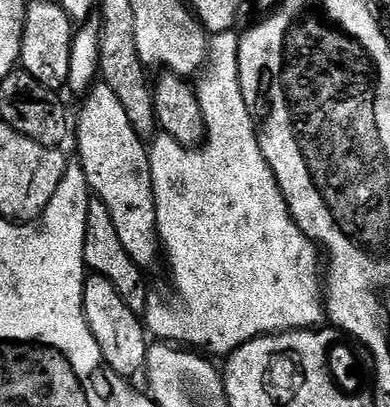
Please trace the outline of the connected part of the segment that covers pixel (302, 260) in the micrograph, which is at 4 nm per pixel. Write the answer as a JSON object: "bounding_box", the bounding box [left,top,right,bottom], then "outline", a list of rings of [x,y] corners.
{"bounding_box":[145,31,325,355],"outline":[[[235,31],[216,33],[210,38],[207,47],[207,60],[201,70],[201,76],[198,78],[199,85],[197,81],[201,115],[207,128],[203,144],[194,149],[185,149],[182,145],[177,144],[172,137],[159,135],[149,145],[159,243],[162,256],[165,261],[167,257],[167,265],[171,268],[171,281],[175,284],[175,298],[172,301],[162,301],[161,298],[155,296],[150,298],[145,314],[146,332],[154,340],[156,337],[159,341],[184,341],[185,344],[192,345],[195,349],[204,349],[207,353],[223,353],[222,355],[230,355],[232,351],[239,349],[255,337],[266,337],[272,333],[292,333],[295,329],[316,328],[325,317],[325,305],[321,300],[321,253],[315,242],[309,240],[301,231],[301,227],[297,227],[297,223],[291,218],[291,212],[285,203],[283,192],[265,159],[265,155],[261,155],[261,147],[249,115],[249,107],[245,107],[245,99],[241,95],[241,87],[239,86],[239,38],[240,34],[235,33]]]}

